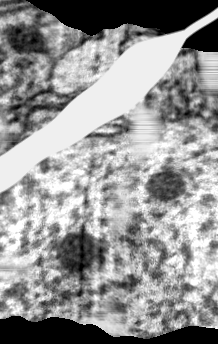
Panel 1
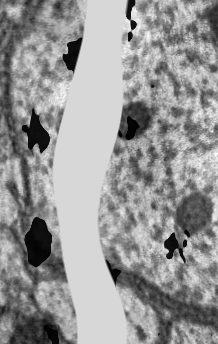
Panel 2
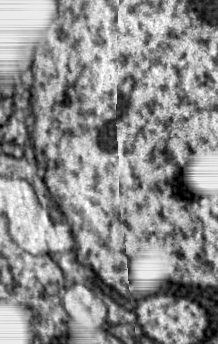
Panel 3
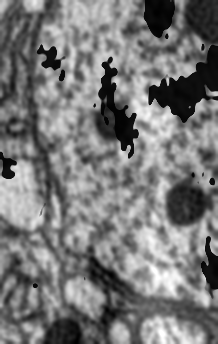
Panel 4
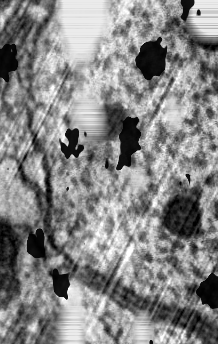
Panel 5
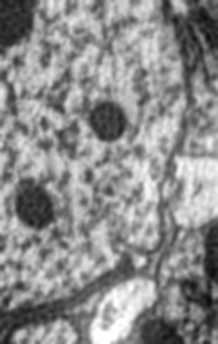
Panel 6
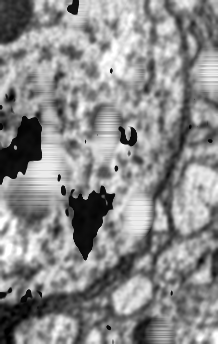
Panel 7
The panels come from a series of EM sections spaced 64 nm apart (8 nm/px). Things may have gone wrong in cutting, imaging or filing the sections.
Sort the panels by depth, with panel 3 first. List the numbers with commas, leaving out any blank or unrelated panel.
3, 7, 4, 1, 6, 2, 5

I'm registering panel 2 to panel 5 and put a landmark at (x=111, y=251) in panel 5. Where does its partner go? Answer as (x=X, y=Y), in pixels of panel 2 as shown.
(x=134, y=251)

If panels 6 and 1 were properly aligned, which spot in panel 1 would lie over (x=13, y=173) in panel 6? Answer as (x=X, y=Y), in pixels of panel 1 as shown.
(x=110, y=279)

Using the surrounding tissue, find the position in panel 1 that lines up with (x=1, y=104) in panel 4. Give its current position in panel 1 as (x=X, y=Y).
(x=192, y=78)

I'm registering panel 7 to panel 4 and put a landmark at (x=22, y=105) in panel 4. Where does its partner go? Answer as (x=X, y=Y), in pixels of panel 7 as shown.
(x=195, y=105)

